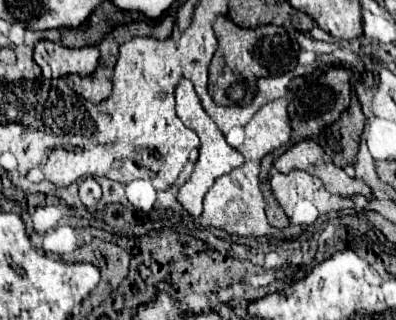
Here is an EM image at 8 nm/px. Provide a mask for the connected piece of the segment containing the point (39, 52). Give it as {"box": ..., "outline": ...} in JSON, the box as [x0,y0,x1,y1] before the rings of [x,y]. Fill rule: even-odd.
{"box":[33,40,98,79],"outline":[[[41,40],[35,44],[33,59],[42,68],[48,65],[52,72],[52,78],[58,79],[70,73],[76,75],[88,75],[98,65],[98,47],[80,47],[80,49],[68,49],[60,44]]]}

